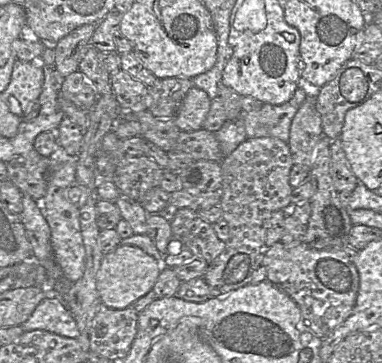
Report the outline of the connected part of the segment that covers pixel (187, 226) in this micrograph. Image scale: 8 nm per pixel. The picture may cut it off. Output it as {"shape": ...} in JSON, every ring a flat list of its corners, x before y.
{"shape":[[178,209,170,225,172,234,180,237,194,258,204,259,208,264,225,248,225,243,217,237,213,226,191,209]]}

